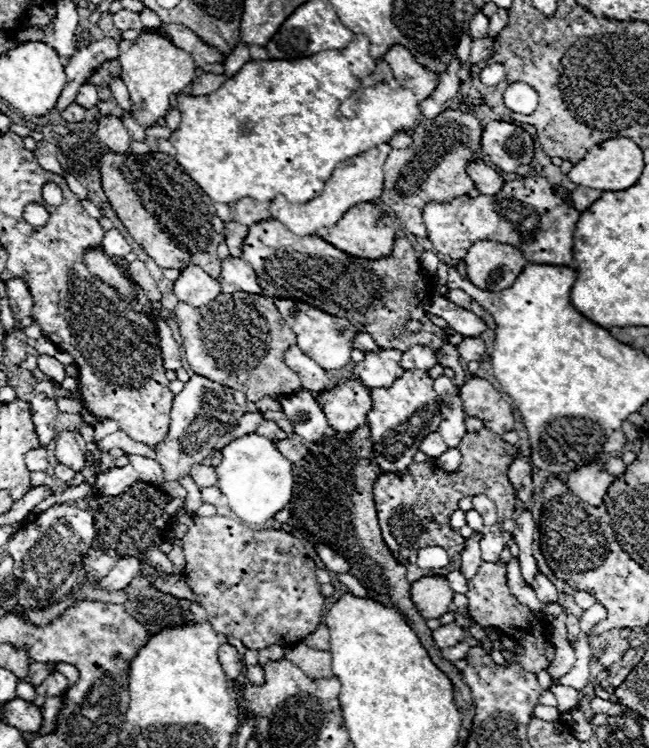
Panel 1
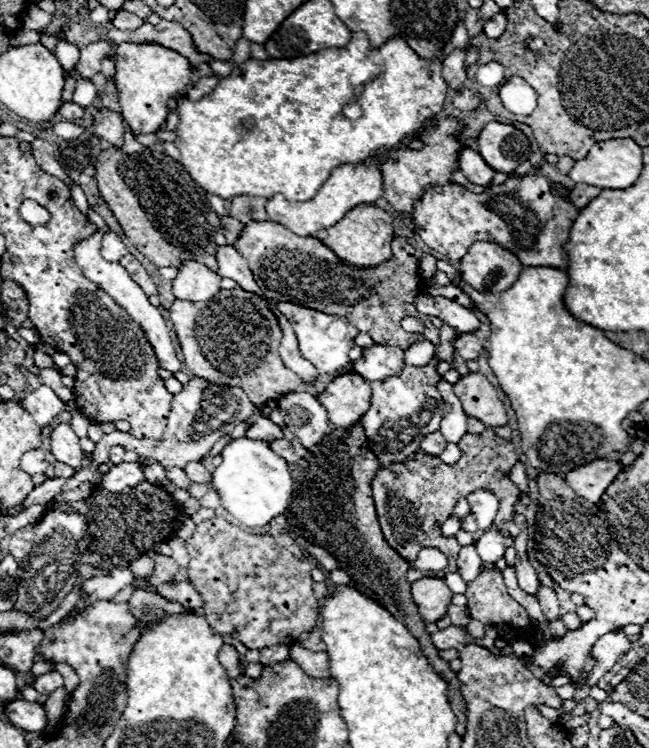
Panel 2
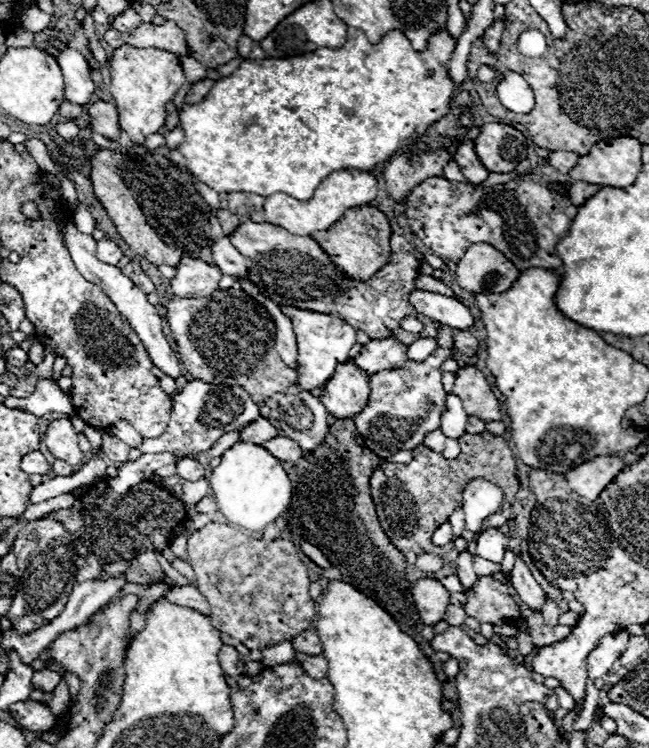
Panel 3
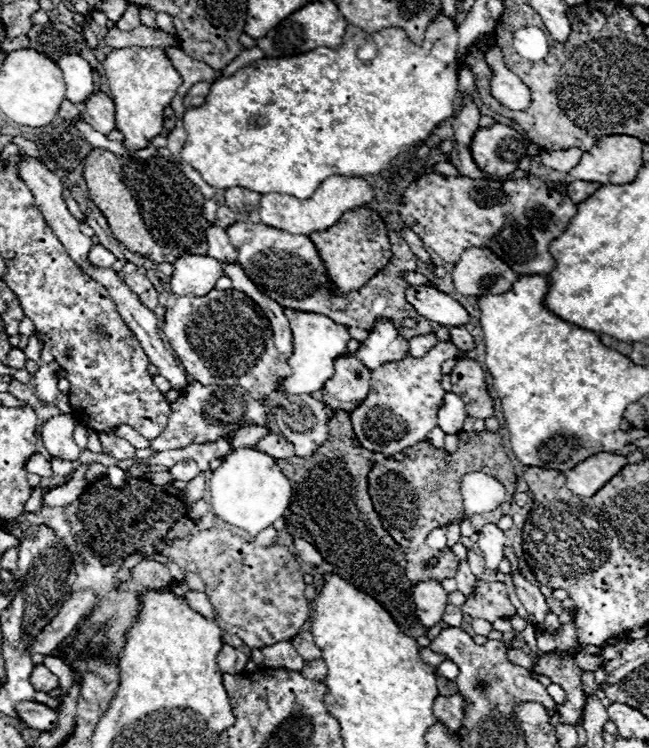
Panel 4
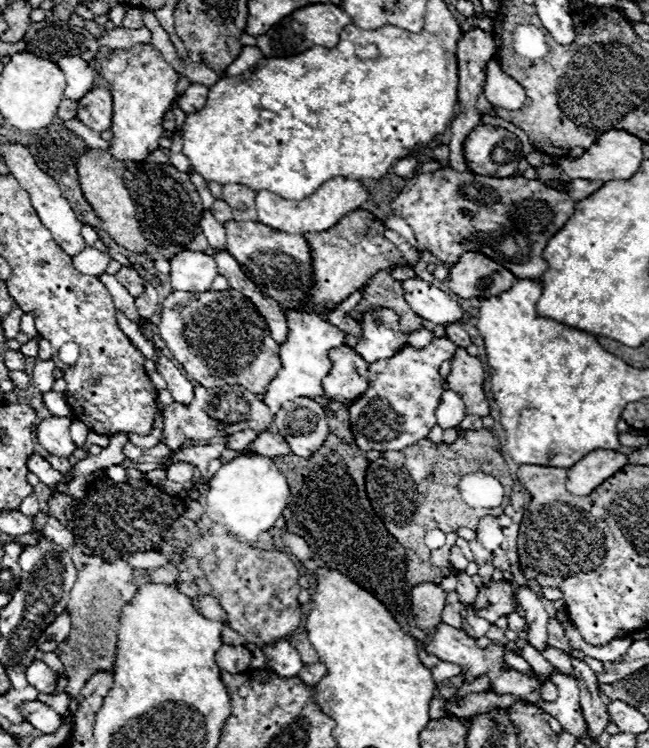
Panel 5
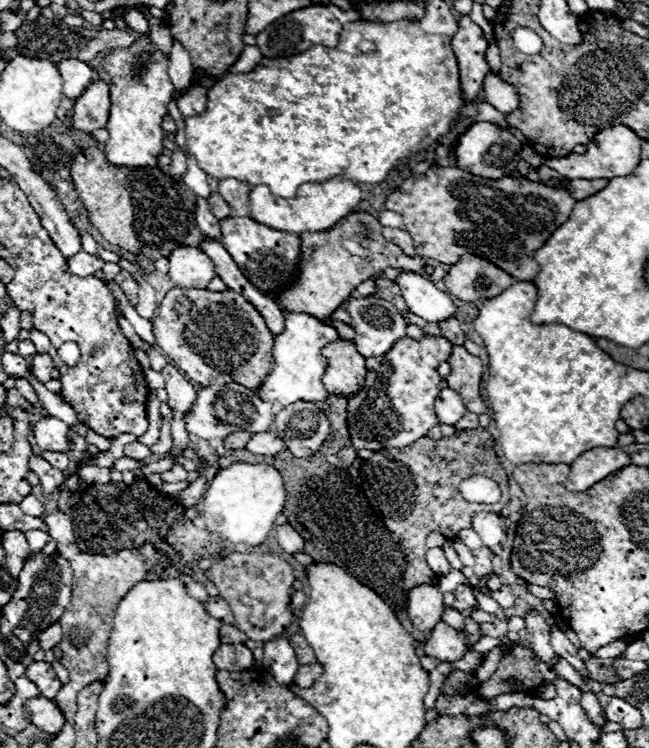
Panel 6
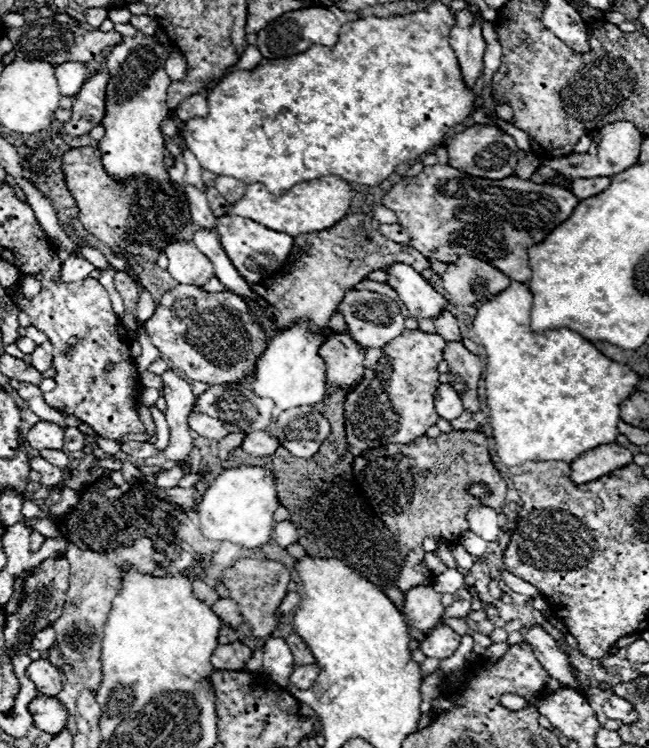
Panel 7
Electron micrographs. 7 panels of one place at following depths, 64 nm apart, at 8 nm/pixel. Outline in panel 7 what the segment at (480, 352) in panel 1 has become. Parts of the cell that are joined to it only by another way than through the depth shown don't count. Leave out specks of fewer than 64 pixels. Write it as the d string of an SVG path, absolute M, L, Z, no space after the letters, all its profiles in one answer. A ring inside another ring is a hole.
M442 312L436 320L434 320L434 326L436 326L436 332L448 340L448 342L458 342L462 340L462 334L460 334L460 328L458 328L458 320L450 314L450 312Z

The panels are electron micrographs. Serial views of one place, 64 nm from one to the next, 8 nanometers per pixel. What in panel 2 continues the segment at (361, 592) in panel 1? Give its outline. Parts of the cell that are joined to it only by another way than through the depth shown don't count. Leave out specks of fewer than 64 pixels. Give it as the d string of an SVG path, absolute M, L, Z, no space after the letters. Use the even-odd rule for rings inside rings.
M333 570L328 574L328 578L337 584L344 584L354 589L357 589L355 582L343 570Z

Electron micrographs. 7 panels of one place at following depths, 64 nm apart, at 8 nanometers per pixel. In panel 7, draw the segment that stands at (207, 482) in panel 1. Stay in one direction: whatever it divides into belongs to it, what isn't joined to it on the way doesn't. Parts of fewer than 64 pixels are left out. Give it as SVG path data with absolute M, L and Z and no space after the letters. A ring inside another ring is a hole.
M178 466L176 468L170 468L166 472L160 472L156 476L156 486L158 488L174 488L180 480L184 478L184 470L180 470Z

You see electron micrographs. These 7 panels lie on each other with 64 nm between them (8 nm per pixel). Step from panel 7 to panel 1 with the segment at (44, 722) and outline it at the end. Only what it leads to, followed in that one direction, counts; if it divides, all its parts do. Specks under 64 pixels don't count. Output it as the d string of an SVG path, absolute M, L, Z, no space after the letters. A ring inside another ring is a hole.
M14 698L2 706L2 720L20 732L38 732L42 726L42 710L32 702Z

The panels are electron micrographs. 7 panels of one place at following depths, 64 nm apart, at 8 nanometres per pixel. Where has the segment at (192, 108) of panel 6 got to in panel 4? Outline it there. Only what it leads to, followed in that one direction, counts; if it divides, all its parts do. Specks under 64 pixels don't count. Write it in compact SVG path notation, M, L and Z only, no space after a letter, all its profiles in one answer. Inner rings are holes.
M198 82L198 84L194 84L194 86L188 90L186 98L184 98L184 106L186 106L186 108L194 108L194 106L204 104L208 92L210 92L210 84L208 84L208 82Z

